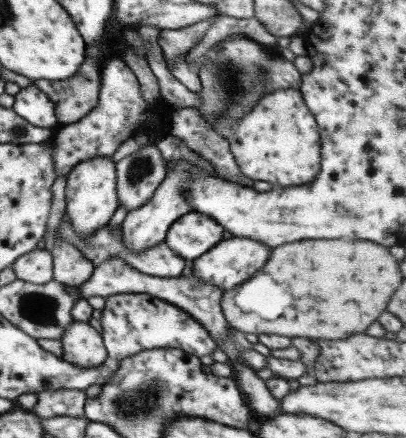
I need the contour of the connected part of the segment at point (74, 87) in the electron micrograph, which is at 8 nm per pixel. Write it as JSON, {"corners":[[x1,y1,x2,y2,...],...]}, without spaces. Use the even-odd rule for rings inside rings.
{"corners":[[86,59,80,69,62,81,36,79,33,86,54,104,58,125,66,126,80,121,97,104,101,85,101,63]]}

